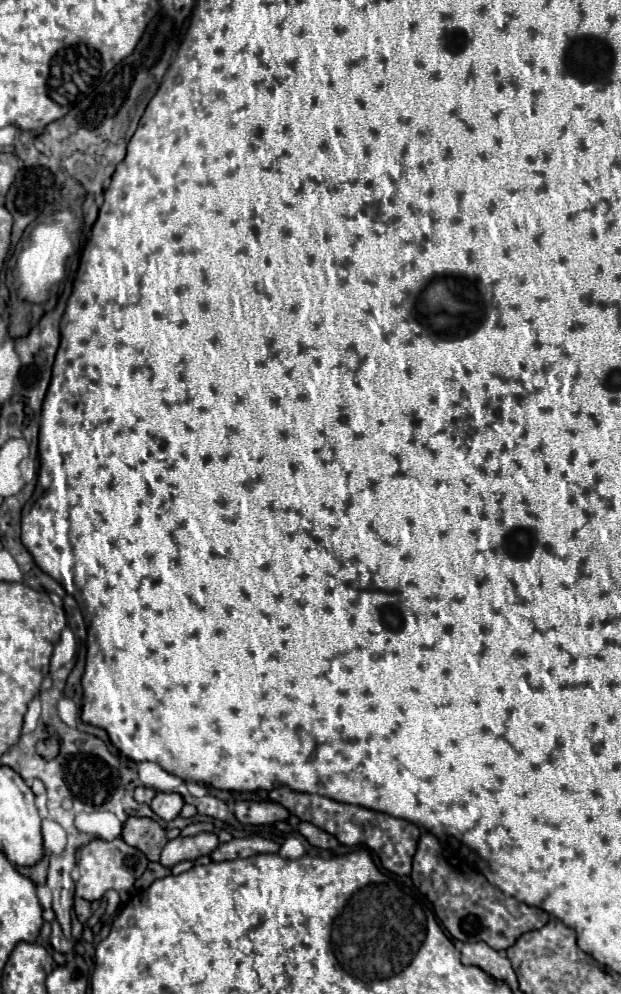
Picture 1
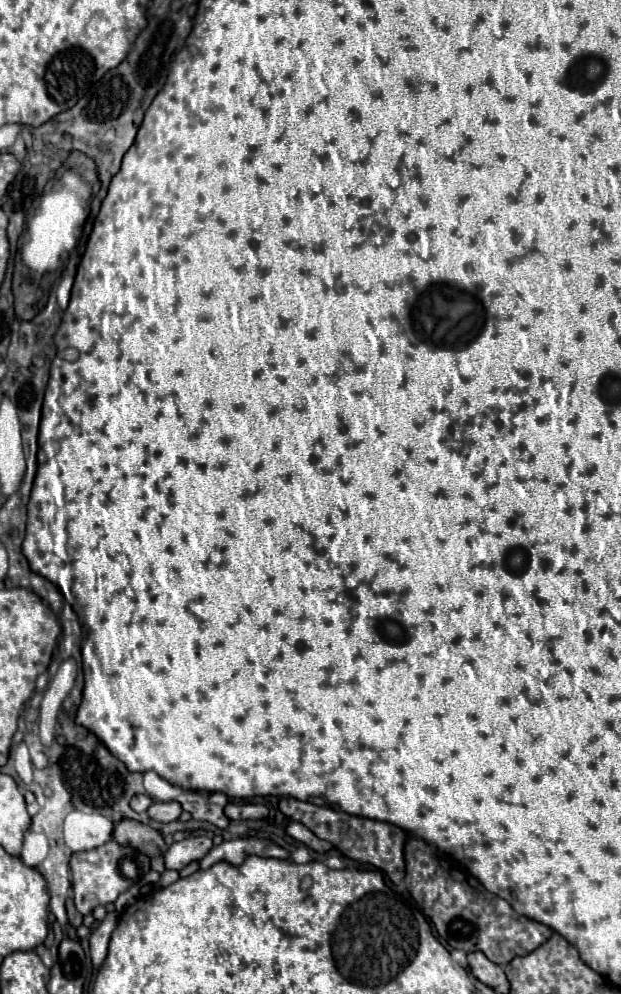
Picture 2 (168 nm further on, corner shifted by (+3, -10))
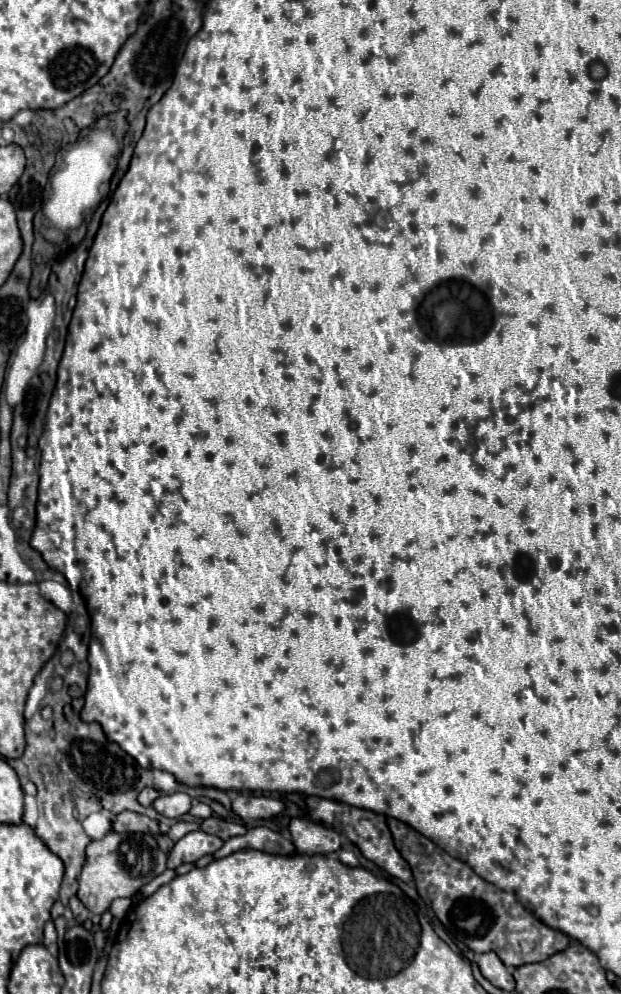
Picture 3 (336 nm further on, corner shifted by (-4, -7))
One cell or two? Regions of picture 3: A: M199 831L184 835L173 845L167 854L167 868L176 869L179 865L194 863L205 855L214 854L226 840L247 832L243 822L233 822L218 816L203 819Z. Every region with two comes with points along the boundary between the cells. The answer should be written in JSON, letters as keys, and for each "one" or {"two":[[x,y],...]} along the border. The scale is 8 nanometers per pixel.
{"A":{"two":[[200,830],[204,830],[209,834],[215,834],[225,841]]}}

